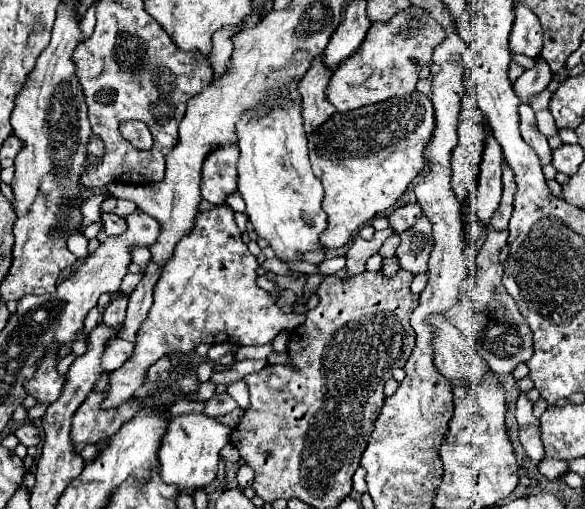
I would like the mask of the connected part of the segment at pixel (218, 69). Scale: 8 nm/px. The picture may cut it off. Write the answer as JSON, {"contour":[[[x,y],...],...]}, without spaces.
{"contour":[[[225,27],[221,31],[217,31],[213,35],[213,51],[209,55],[209,61],[213,65],[213,71],[215,71],[215,77],[223,75],[227,71],[227,65],[229,65],[229,59],[231,59],[231,51],[233,51],[233,27]]]}

